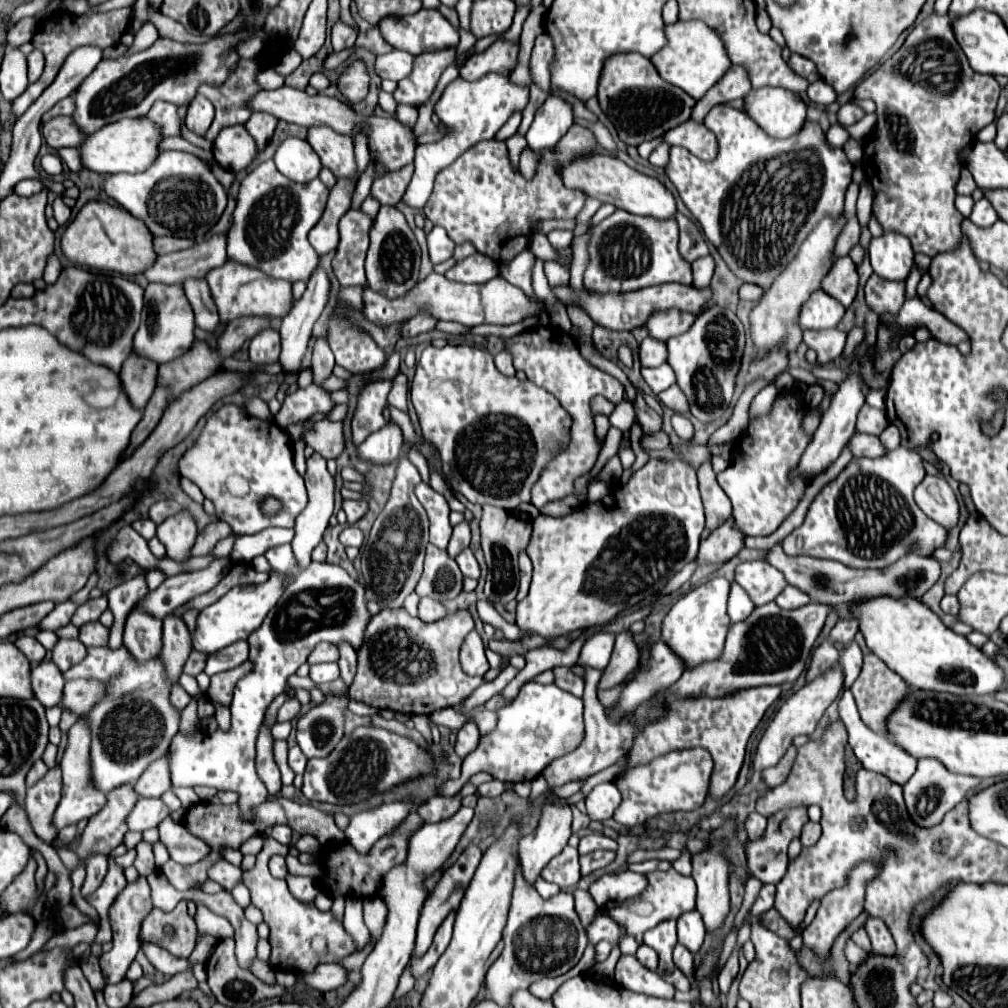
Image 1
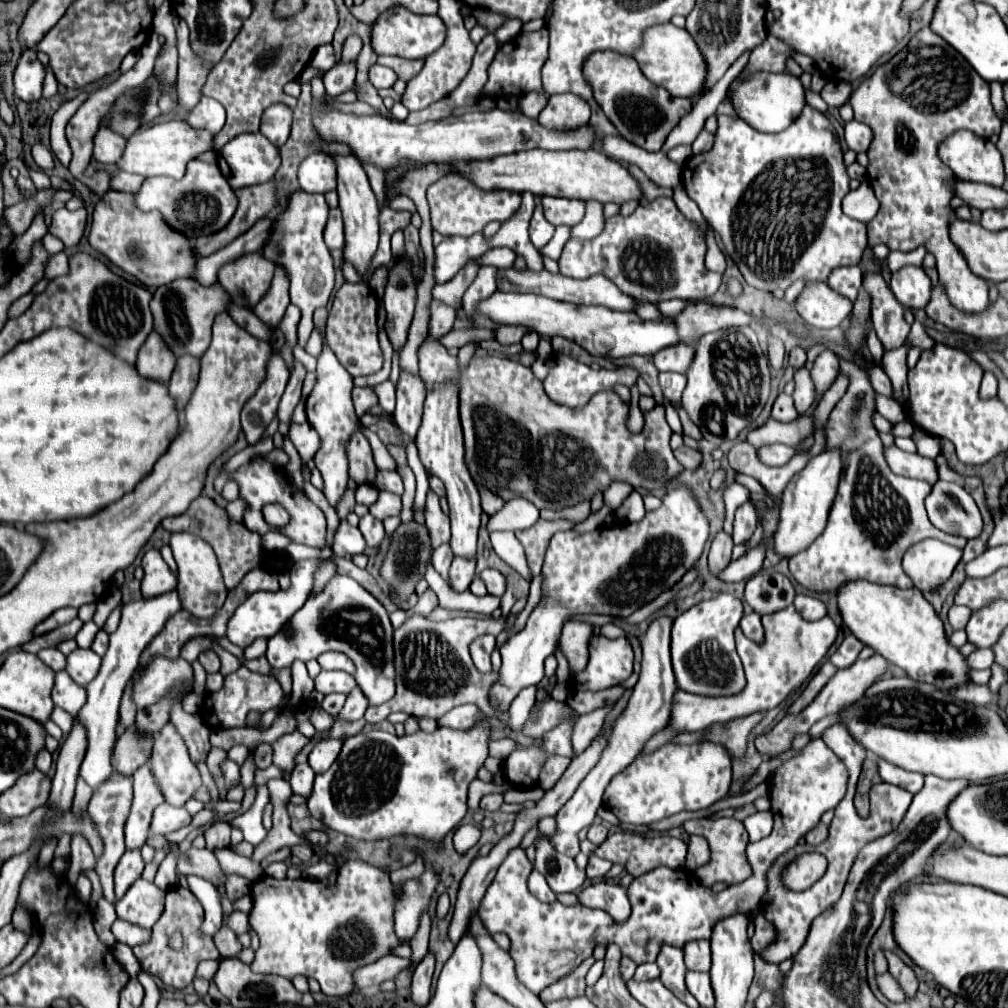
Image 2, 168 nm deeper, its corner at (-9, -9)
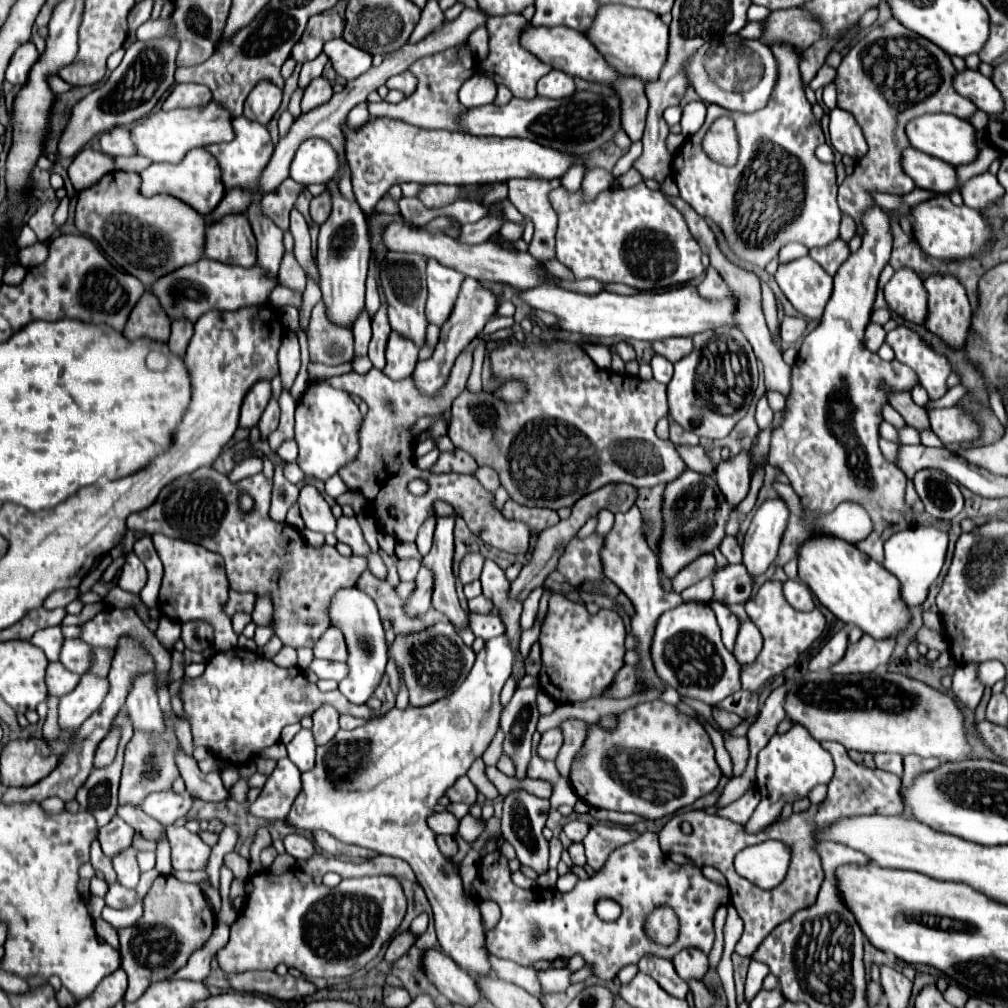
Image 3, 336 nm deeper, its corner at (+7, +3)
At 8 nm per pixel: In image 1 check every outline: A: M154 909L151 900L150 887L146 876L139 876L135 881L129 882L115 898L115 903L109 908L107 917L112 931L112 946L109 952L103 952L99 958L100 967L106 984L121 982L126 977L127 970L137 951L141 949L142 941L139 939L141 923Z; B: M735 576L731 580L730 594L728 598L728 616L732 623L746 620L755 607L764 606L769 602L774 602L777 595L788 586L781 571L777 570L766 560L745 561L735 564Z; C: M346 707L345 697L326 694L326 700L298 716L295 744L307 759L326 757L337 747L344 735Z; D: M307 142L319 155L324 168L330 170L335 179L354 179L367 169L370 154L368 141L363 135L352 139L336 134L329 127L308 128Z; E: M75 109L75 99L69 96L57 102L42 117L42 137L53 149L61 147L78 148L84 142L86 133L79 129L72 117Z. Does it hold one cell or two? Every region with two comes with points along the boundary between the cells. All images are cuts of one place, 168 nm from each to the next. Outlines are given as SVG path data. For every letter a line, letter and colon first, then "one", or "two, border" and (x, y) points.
A: one
B: two, border (732, 580), (748, 595), (756, 606)
C: one
D: two, border (354, 139), (353, 153), (358, 174)
E: two, border (71, 117), (68, 115), (57, 115), (42, 123)

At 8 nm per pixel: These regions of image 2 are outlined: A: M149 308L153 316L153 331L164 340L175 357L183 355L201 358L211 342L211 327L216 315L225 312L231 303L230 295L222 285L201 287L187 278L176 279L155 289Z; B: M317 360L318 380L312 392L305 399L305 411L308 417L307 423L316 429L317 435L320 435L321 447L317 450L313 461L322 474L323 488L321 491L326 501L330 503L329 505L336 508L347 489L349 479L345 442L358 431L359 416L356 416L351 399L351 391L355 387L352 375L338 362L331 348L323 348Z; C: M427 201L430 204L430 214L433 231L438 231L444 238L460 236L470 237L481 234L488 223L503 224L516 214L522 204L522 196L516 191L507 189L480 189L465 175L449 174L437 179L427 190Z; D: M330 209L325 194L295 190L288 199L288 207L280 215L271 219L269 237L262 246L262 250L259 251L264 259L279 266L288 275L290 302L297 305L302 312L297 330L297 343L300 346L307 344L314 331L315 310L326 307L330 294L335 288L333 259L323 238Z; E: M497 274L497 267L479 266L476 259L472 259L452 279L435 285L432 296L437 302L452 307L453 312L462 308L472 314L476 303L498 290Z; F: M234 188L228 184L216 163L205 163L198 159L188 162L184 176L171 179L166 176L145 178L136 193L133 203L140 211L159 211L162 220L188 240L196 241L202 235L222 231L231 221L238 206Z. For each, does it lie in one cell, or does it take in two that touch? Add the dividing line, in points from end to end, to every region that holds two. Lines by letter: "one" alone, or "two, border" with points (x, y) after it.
A: one
B: one
C: one
D: one
E: two, border (479, 266), (475, 277), (463, 293), (462, 307)
F: one

